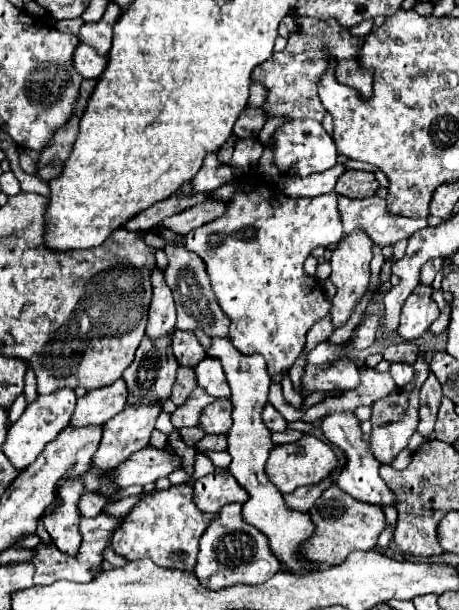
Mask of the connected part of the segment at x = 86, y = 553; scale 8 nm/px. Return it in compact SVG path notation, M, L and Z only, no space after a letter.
M104 512L96 518L82 518L80 526L82 526L82 546L80 546L80 552L78 556L66 556L64 552L60 552L54 544L46 546L46 544L40 544L36 548L36 556L32 558L34 566L36 566L36 574L34 574L34 582L36 584L52 584L56 580L78 580L78 582L90 582L94 578L94 568L100 568L102 566L102 552L104 548L110 544L110 538L112 538L112 532L118 528L118 520L106 516Z

